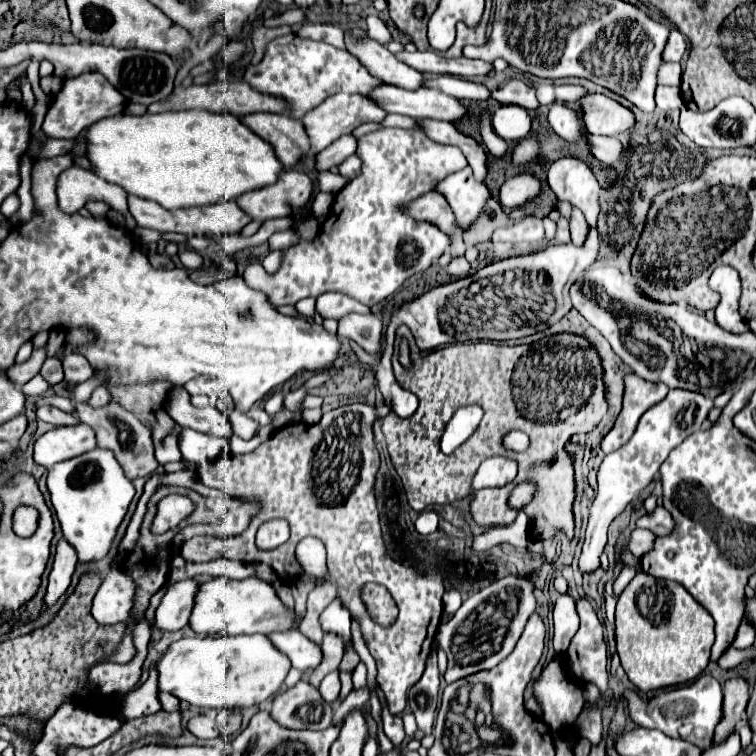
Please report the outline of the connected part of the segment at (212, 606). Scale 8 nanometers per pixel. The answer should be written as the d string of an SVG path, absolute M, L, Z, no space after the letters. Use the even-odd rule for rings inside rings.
M225 576L213 578L199 586L195 596L195 608L191 612L191 628L201 636L211 634L271 634L271 632L289 632L295 628L297 614L289 610L277 596L275 588L257 578L249 576L245 580L231 580Z

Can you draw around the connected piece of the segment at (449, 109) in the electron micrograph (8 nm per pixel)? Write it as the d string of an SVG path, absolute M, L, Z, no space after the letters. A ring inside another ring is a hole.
M383 84L381 88L375 88L369 96L387 112L405 114L411 118L457 122L467 116L467 108L455 96L447 96L445 92L435 88L405 90Z

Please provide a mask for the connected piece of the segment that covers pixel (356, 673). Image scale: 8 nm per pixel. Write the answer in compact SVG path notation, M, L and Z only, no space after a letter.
M360 661L353 670L352 680L355 690L367 686L367 667L364 662Z

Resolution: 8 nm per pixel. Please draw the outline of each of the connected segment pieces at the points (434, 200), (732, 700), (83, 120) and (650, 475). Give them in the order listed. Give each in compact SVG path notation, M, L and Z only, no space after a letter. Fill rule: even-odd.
M433 190L433 192L427 192L425 196L413 200L413 204L409 204L407 212L415 220L431 222L431 224L439 226L443 232L449 232L453 236L453 244L451 244L451 254L453 256L463 256L465 254L461 228L457 228L455 214L453 214L449 202L445 200L445 196L441 192Z
M731 678L723 686L723 718L715 728L713 742L715 746L725 744L727 736L733 732L733 728L743 718L743 712L749 702L749 686L741 678Z
M85 72L81 76L65 80L65 88L57 96L53 96L49 112L43 120L43 132L49 138L75 138L81 130L89 128L97 120L123 114L125 106L125 98L117 88L113 88L113 84L105 80L105 76L101 76L99 72Z
M671 390L659 404L651 406L649 412L641 416L633 438L617 452L605 456L597 472L597 486L599 486L597 496L589 508L589 524L583 542L583 552L579 558L581 572L591 572L599 566L599 556L607 542L609 524L629 506L633 498L637 498L653 482L655 474L659 472L659 466L667 460L669 452L677 448L687 436L691 436L701 428L711 408L713 408L713 400L697 392Z

